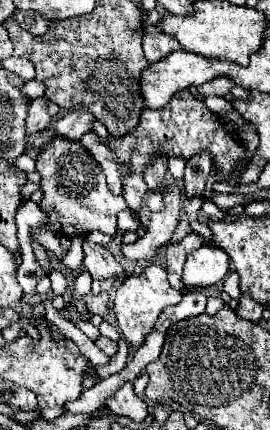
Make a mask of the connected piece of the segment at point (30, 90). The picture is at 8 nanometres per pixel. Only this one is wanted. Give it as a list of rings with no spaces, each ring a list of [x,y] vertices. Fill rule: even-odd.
[[[25,81],[23,83],[23,87],[21,87],[21,93],[29,99],[29,101],[33,101],[33,99],[39,99],[39,97],[43,97],[43,93],[45,93],[45,85],[41,85],[39,81]]]

